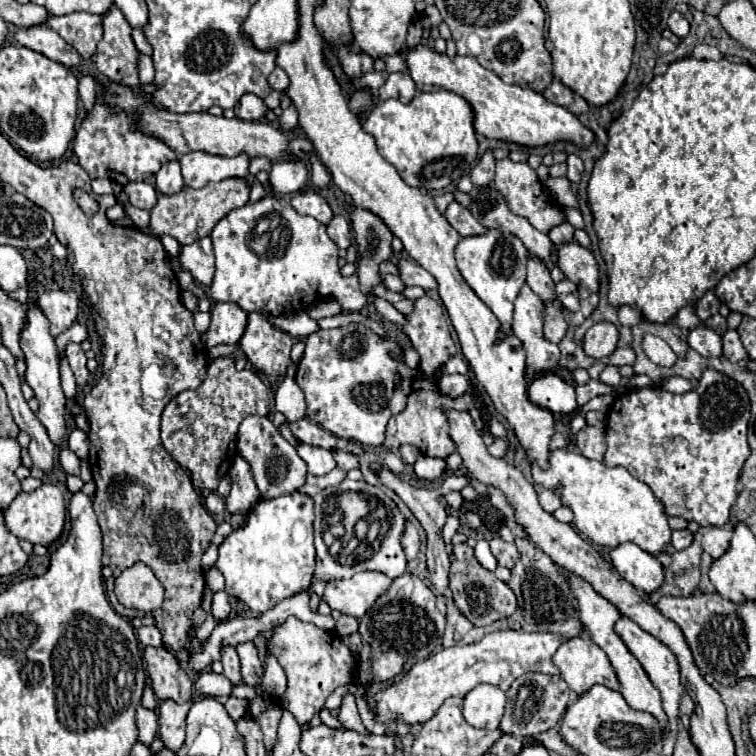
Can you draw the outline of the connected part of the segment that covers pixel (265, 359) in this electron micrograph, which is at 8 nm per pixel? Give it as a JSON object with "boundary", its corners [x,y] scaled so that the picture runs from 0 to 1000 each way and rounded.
{"boundary":[[[332,413],[327,437],[316,452],[319,466],[345,492],[356,497],[377,497],[385,479],[388,447],[364,434],[348,415]]]}

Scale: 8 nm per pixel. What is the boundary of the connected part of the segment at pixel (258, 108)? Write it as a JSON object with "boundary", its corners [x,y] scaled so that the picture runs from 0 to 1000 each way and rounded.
{"boundary":[[[321,124],[321,130],[316,132],[316,138],[311,140],[311,153],[319,159],[343,159],[351,153],[356,143],[351,140],[351,135],[337,127],[337,124]]]}

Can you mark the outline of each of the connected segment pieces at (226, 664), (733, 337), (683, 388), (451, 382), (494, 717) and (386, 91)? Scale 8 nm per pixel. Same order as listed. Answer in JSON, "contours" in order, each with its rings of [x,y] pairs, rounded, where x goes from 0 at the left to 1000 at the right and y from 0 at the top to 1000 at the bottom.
{"contours":[[[[295,854],[292,857],[292,878],[295,878],[295,892],[308,899],[311,907],[321,905],[319,902],[319,889],[316,889],[316,868],[308,854]]],[[[962,437],[956,442],[956,471],[967,479],[978,479],[978,476],[988,474],[988,466],[975,444],[975,437]]],[[[890,497],[874,505],[874,513],[892,521],[903,521],[917,513],[915,507],[899,497]]],[[[586,495],[579,508],[583,520],[597,526],[604,526],[620,519],[623,512],[619,500],[608,495]]],[[[634,905],[615,921],[612,947],[628,963],[660,963],[668,942],[668,915],[652,905]]],[[[520,95],[520,98],[515,98],[512,108],[501,116],[501,130],[504,132],[525,130],[533,138],[541,138],[546,132],[549,122],[552,122],[552,114],[538,95]]]]}

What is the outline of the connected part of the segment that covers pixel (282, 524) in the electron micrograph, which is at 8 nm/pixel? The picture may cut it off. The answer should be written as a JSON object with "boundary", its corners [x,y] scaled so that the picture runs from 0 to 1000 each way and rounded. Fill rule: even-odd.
{"boundary":[[[390,651],[361,661],[343,661],[343,667],[329,675],[327,690],[290,722],[284,751],[298,765],[300,786],[313,788],[335,810],[348,812],[377,788],[409,778],[414,746],[414,659]]]}

